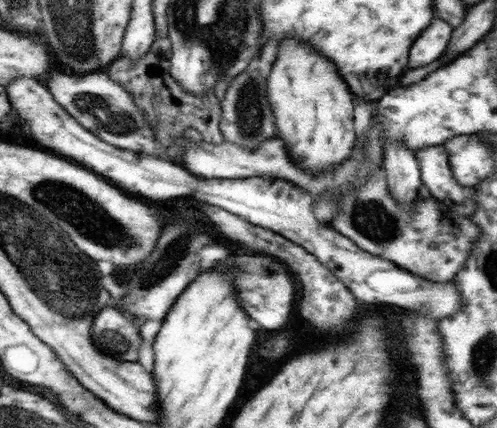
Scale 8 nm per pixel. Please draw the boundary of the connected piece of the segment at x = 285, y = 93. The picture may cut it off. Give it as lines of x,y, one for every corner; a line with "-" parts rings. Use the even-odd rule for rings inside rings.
284,38
277,48
277,57
272,64
267,82
267,97
270,109
274,113
276,125
275,136
284,139
284,145
288,149
288,157
294,165
304,169
306,173
318,175
318,173
334,174
336,169
351,158
356,144
357,136
354,133
354,119
352,105
353,97
348,90
348,84
340,78
336,64
332,64
328,58
320,56
310,44
304,44
296,38

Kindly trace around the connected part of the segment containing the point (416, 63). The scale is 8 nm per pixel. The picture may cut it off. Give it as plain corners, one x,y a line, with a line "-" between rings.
432,20
432,24
420,34
420,38
412,44
410,58
408,58
408,68
418,68
424,64
430,64
444,54
448,48
452,36
452,26
444,20

